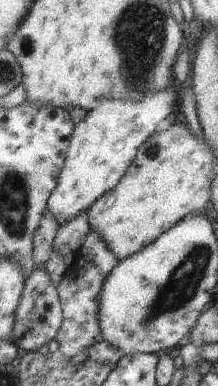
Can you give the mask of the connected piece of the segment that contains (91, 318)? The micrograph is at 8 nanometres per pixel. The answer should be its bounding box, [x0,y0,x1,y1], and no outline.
[55,230,118,357]

